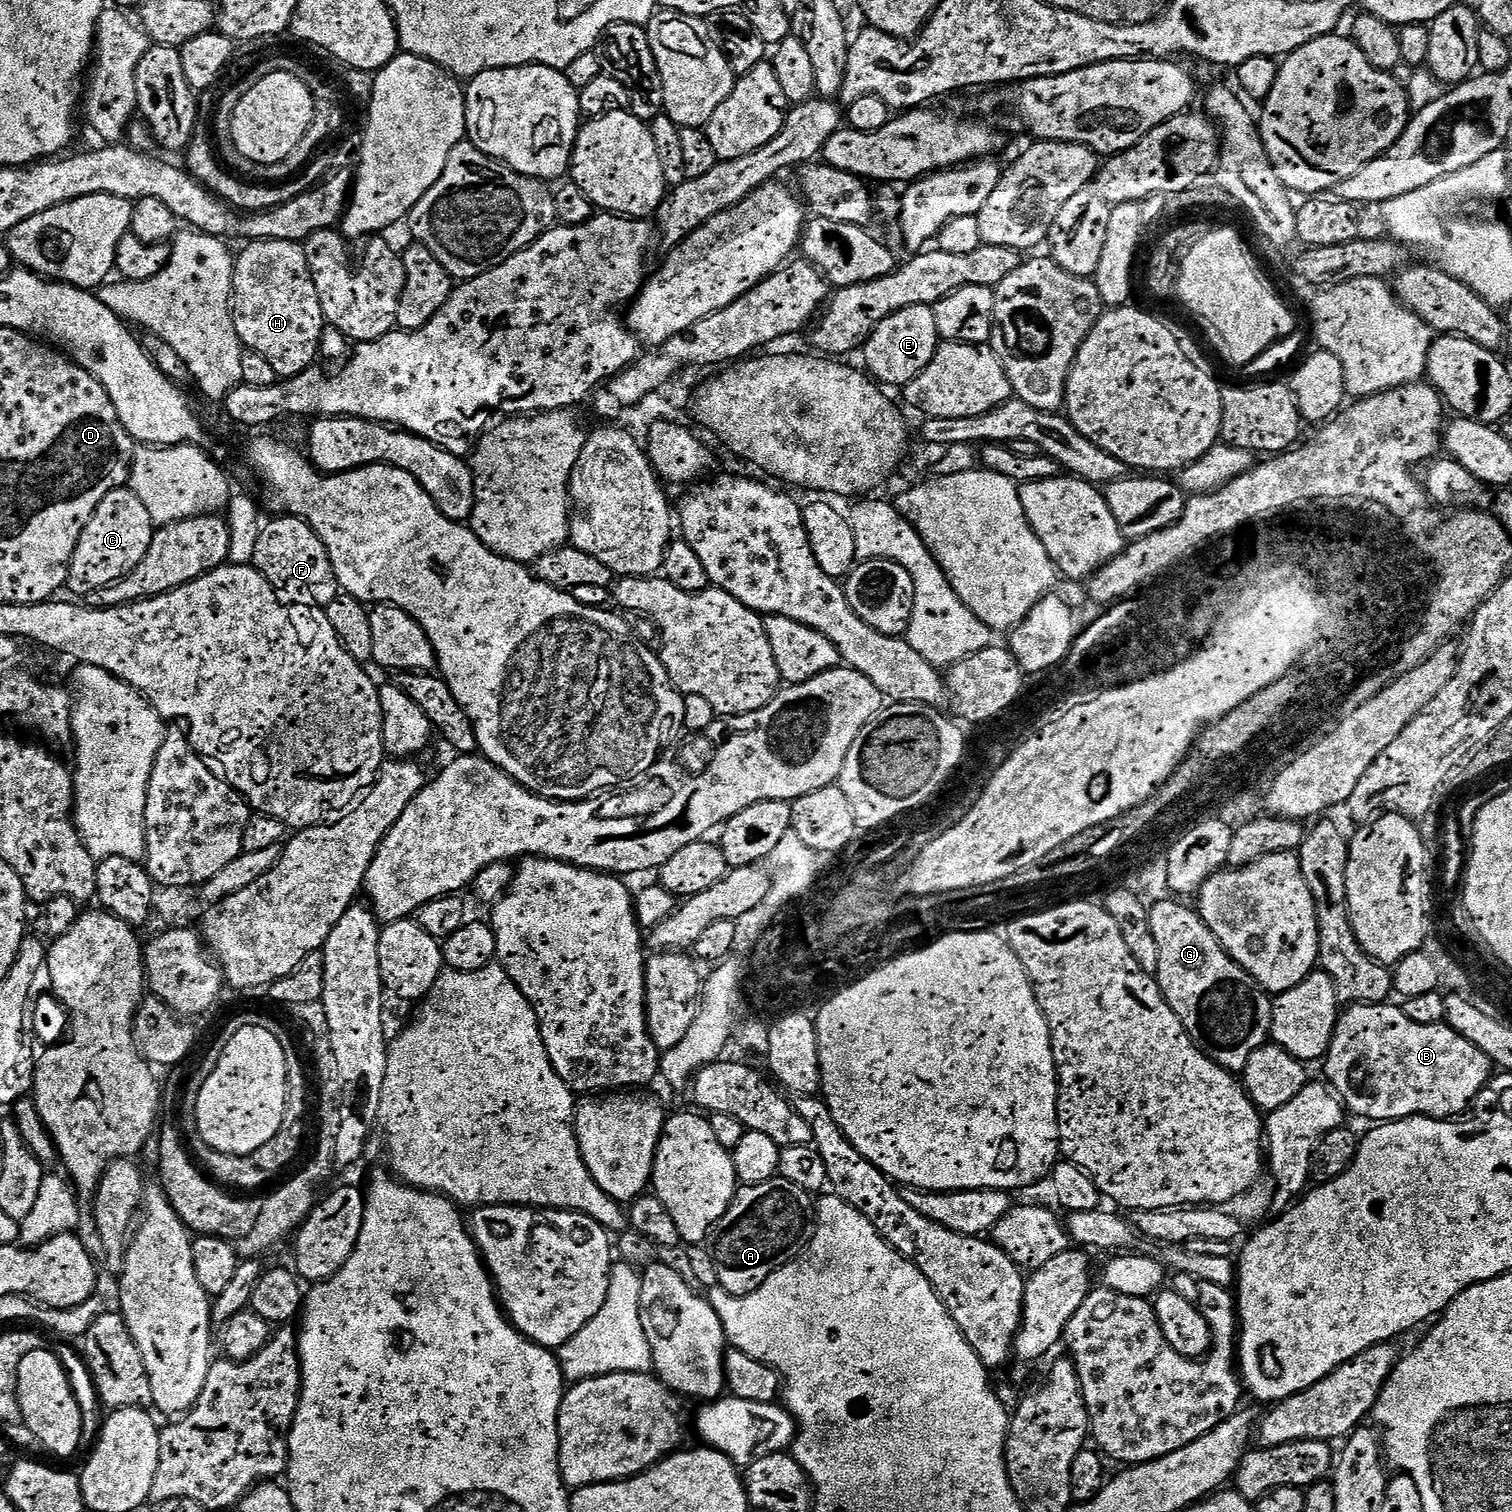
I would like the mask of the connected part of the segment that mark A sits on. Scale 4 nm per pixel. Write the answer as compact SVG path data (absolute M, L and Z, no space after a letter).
M779 1178L767 1180L761 1184L746 1184L736 1189L736 1197L730 1202L726 1214L710 1233L710 1251L713 1264L717 1268L717 1285L731 1294L732 1296L745 1296L770 1274L774 1274L784 1264L795 1260L812 1240L812 1234L816 1231L816 1204L814 1203L813 1193L802 1190L802 1186L794 1186L794 1182L786 1182Z

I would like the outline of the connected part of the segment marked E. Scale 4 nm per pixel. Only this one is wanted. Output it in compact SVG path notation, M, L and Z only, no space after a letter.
M910 306L906 310L898 310L890 318L883 320L868 337L863 345L862 353L864 352L864 360L868 363L869 369L867 368L867 371L881 385L897 384L897 386L903 386L911 382L932 361L940 343L941 338L938 334L938 326L934 322L932 308L929 306Z

